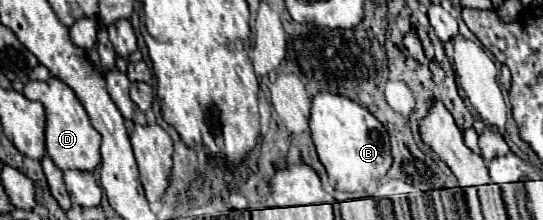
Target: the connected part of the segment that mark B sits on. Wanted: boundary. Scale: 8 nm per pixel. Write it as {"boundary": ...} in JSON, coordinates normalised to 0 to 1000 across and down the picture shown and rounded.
{"boundary":[[[586,423],[575,459],[571,605],[586,714],[600,759],[604,823],[622,868],[674,868],[681,823],[703,814],[722,750],[718,632],[707,568],[678,495],[663,486],[641,441]]]}

